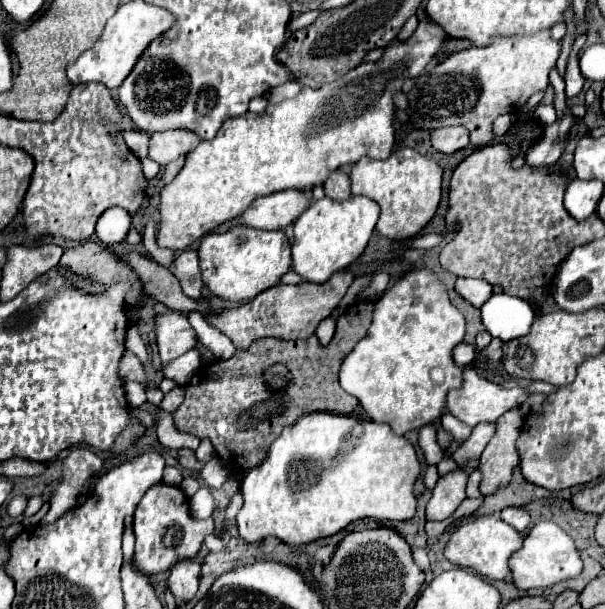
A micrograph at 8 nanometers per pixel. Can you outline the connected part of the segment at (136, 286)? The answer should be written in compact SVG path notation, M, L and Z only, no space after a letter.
M84 242L66 248L58 268L70 270L72 274L90 278L90 282L104 286L130 282L130 290L126 292L126 302L130 304L136 304L138 296L142 296L142 282L138 280L134 270L126 266L126 262L122 262L114 252L102 248L96 242Z

